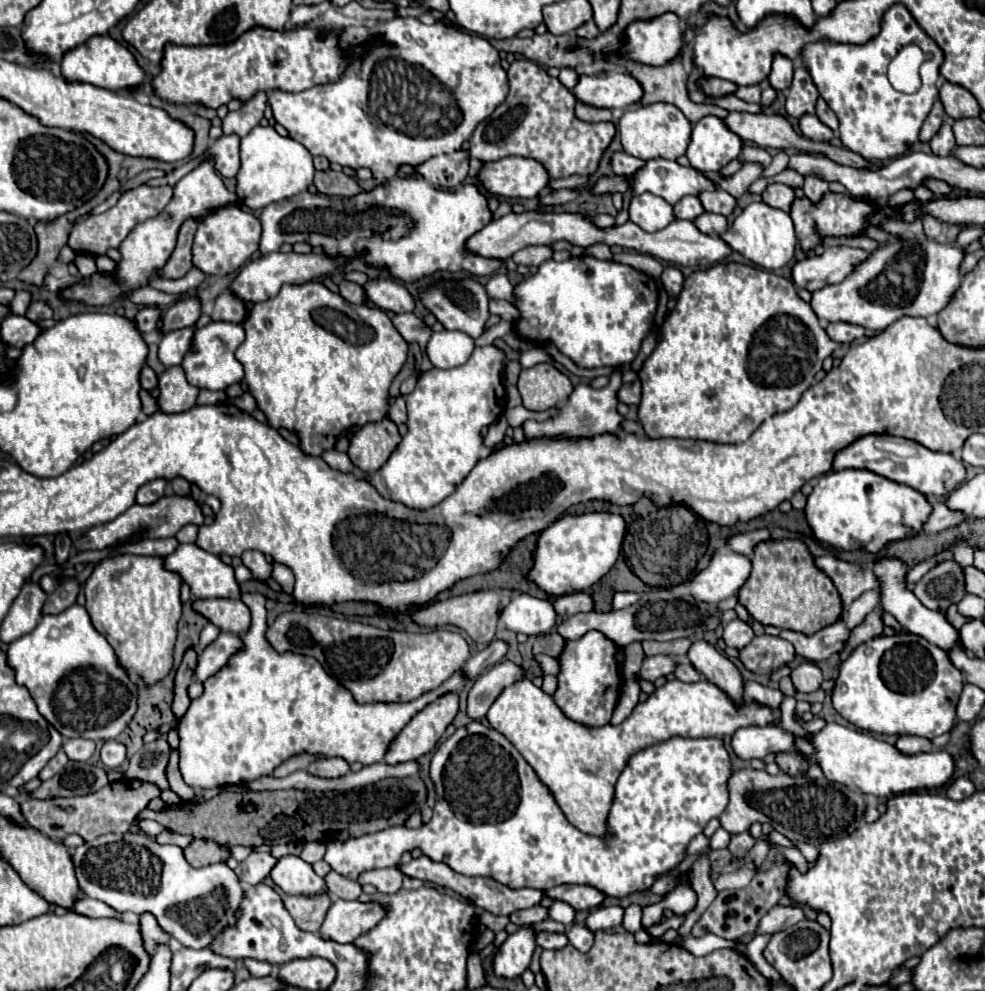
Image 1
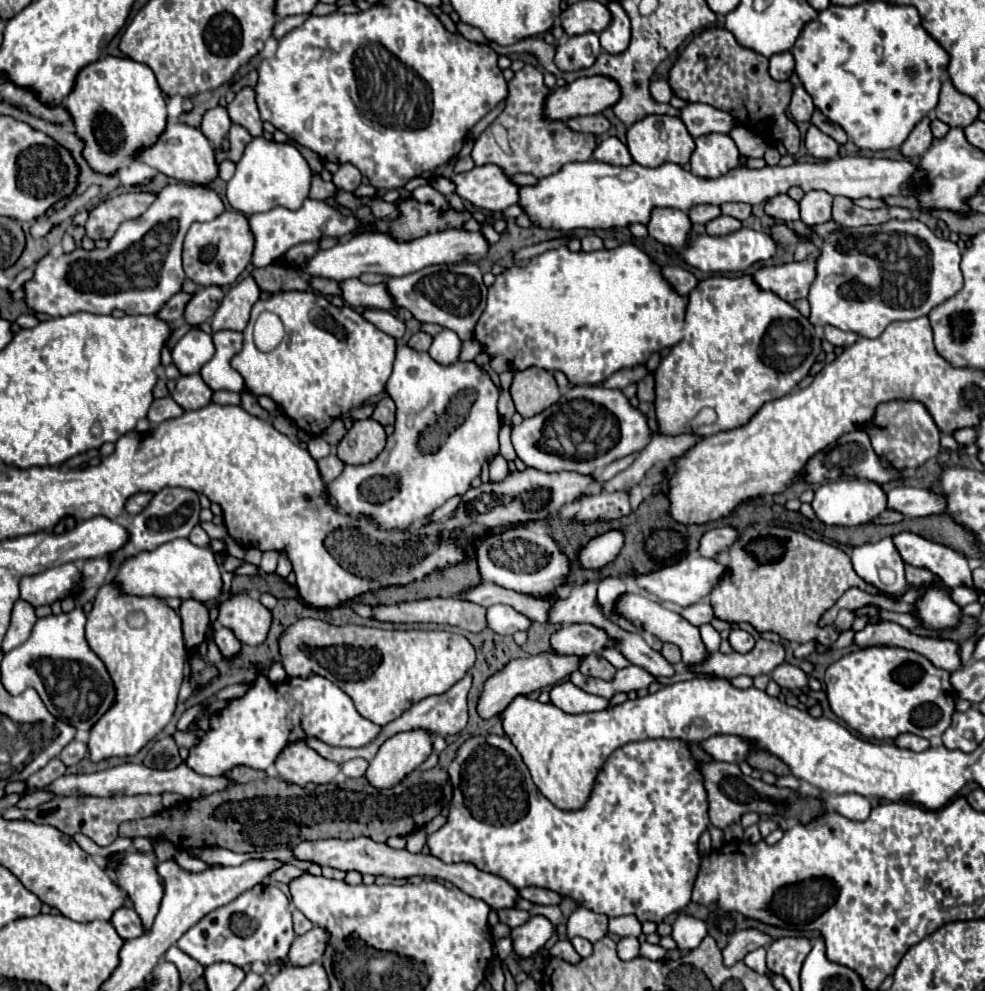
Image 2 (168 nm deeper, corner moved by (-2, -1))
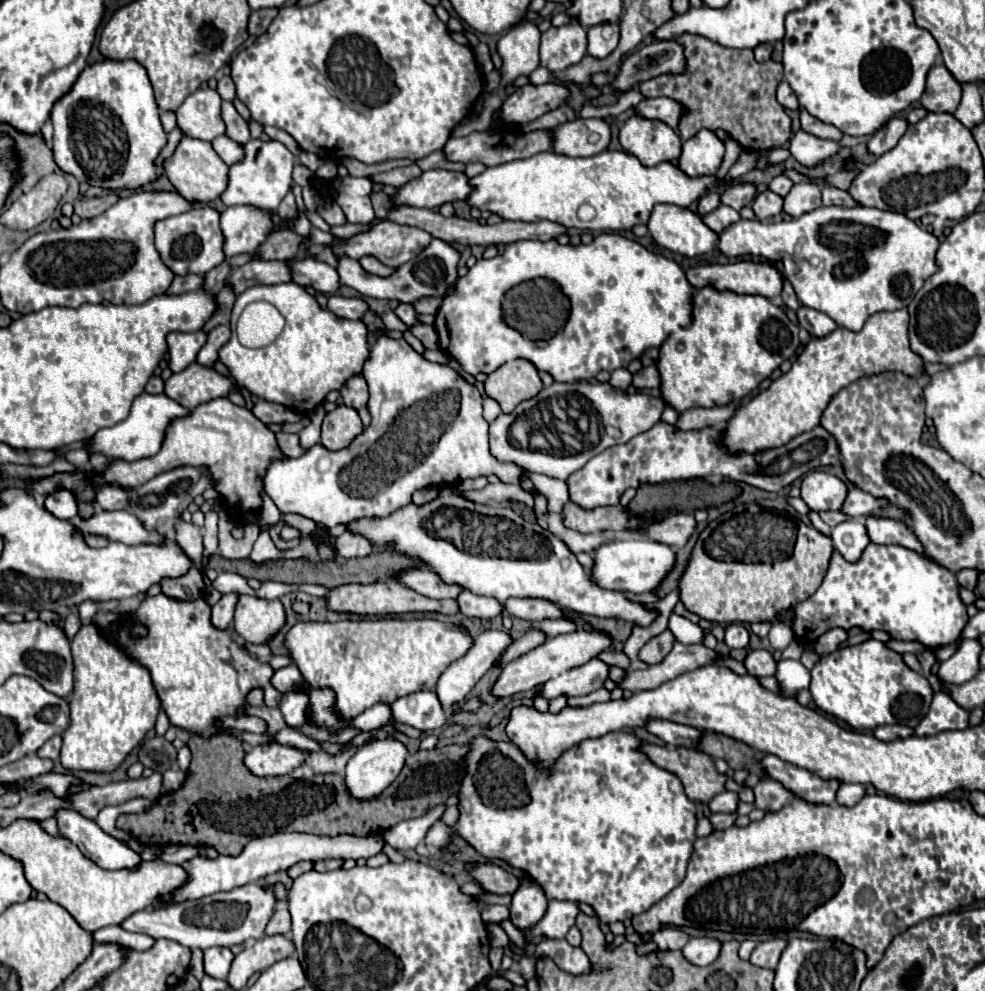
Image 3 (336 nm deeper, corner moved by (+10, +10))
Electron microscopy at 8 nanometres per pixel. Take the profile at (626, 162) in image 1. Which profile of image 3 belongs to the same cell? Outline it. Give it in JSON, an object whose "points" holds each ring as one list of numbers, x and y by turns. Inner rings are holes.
{"points":[[603,118,573,120,551,130,553,150,563,156,593,156,607,148,611,128]]}

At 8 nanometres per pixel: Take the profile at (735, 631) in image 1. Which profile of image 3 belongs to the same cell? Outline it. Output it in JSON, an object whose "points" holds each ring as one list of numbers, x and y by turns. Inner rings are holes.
{"points":[[729,624,725,628,725,644,729,648,747,648,749,646,749,632,743,624]]}

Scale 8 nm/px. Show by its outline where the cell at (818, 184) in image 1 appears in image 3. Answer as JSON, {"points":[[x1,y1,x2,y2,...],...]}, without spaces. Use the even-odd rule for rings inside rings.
{"points":[[799,182,785,196,783,210,789,216,797,218,797,216,807,214,811,210,817,210,819,206,821,206,821,188,813,182]]}

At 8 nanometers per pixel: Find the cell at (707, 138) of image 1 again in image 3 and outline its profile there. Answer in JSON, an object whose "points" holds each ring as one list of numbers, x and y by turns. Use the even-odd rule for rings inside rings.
{"points":[[699,132,691,140,683,142,683,154,679,158,679,168,691,176,709,176,717,174,721,162,723,162,723,142,713,132]]}

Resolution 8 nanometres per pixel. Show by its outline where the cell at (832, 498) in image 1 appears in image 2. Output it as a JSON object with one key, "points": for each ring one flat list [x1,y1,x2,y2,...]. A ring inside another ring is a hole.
{"points":[[839,479,827,481,815,491,813,511,819,521,825,525,839,525,839,527,857,527,871,523,879,513,887,509,887,495,879,483,865,481,865,479]]}

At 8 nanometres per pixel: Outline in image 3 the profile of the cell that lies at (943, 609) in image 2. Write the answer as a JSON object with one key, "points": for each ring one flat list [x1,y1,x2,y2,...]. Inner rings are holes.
{"points":[[869,544,857,562,847,562,837,550,833,550,829,560,829,570,823,578,823,584,811,594,807,600,795,604,793,612,793,632,801,644,815,642,821,634,831,628,861,628,865,632,883,630,891,636,891,640,905,640,905,642,921,642,925,648,941,648,961,640,961,632,969,620,967,606,959,598,959,584,955,574,947,568,935,564,931,558,921,556,915,550,903,548,899,544,893,546,877,546]]}

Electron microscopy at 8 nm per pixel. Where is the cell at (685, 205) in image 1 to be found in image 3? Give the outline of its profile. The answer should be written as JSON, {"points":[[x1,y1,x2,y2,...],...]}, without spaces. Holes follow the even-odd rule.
{"points":[[707,192,707,194,699,200,697,210,699,210,699,214,701,214,701,216,705,216,705,214,713,212,719,204,721,204,721,196,719,196,719,192]]}

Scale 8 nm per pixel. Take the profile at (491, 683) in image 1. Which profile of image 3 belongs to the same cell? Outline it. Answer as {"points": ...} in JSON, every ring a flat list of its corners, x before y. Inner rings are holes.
{"points":[[577,628,571,634,553,636,547,642,543,642,541,646,533,648,531,652,519,656,511,664,507,664,501,670,501,676,499,676,497,684,493,686,493,694,499,696,499,698,505,698,505,696,515,696,519,692,533,690,537,686,545,684,547,680,551,680,551,678,555,678,555,676,559,676,559,674,563,674,563,672,567,672,571,668,577,668,577,666,589,662,591,658,597,658,601,652,609,650,611,646,613,646,613,638,607,632,597,632,597,630]]}

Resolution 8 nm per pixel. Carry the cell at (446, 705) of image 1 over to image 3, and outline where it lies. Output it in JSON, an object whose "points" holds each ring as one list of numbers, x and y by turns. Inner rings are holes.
{"points":[[385,738,385,740,375,740,371,744,365,744,361,750,355,752,355,756,347,764,345,784,351,792,351,796,361,802,377,798,399,776,403,764,405,764,405,756,407,756,405,746,401,742,397,742,395,738]]}

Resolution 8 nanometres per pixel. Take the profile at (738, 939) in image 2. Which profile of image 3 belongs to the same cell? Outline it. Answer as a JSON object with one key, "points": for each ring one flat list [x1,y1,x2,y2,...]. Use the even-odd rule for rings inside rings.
{"points":[[691,938,683,946,683,956,693,966,707,966,719,956,721,942,719,940,707,940,707,938]]}

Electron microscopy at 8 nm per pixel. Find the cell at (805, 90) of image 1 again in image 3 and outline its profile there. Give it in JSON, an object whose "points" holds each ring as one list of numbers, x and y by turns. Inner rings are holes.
{"points":[[783,80,777,88,777,100,781,106,785,106,787,110,799,110,799,100,797,96,791,92,791,86]]}

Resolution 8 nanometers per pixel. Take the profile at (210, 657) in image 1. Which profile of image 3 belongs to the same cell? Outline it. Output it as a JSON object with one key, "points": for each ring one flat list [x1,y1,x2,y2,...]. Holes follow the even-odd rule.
{"points":[[229,592,221,596,221,600,213,606,213,616,211,616,211,622,215,624,215,628,225,630,233,622,233,612,235,612,237,602,239,602,237,592]]}

